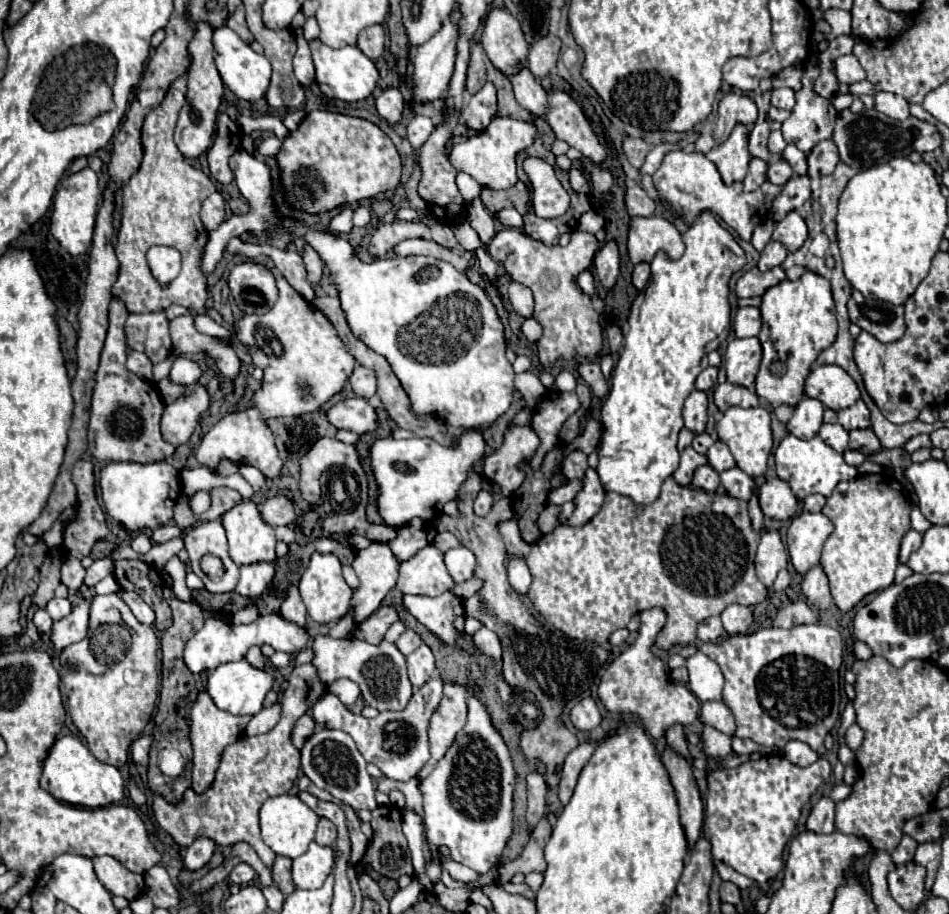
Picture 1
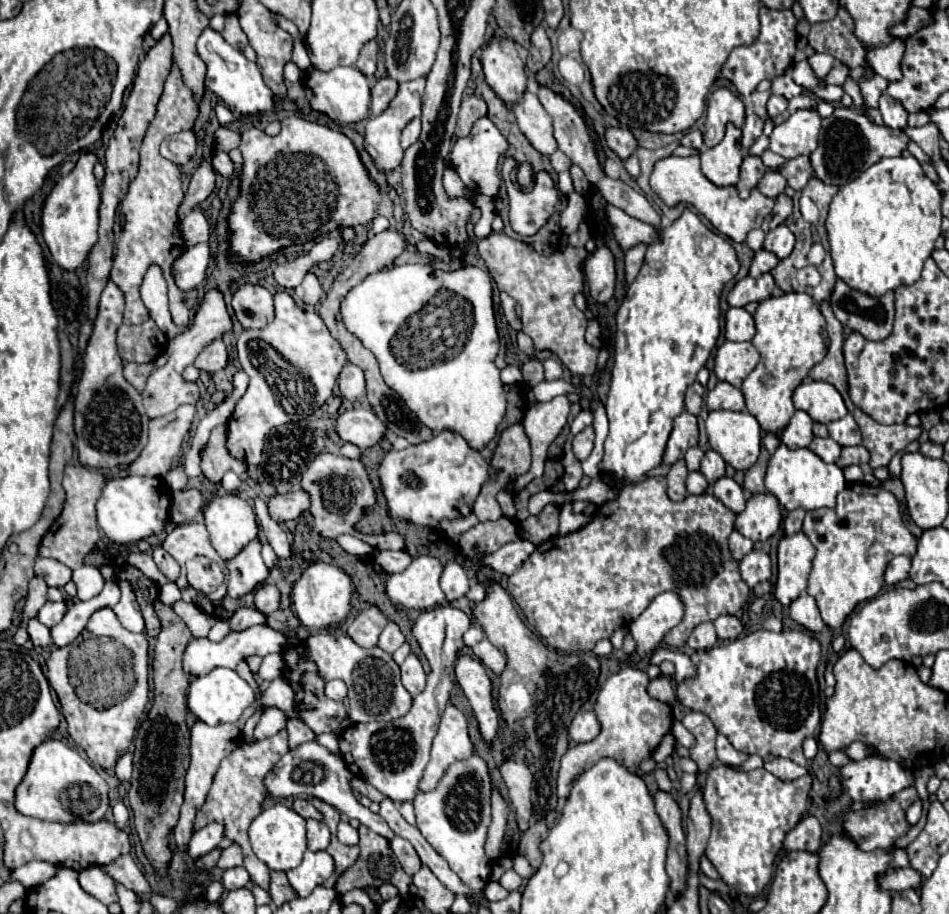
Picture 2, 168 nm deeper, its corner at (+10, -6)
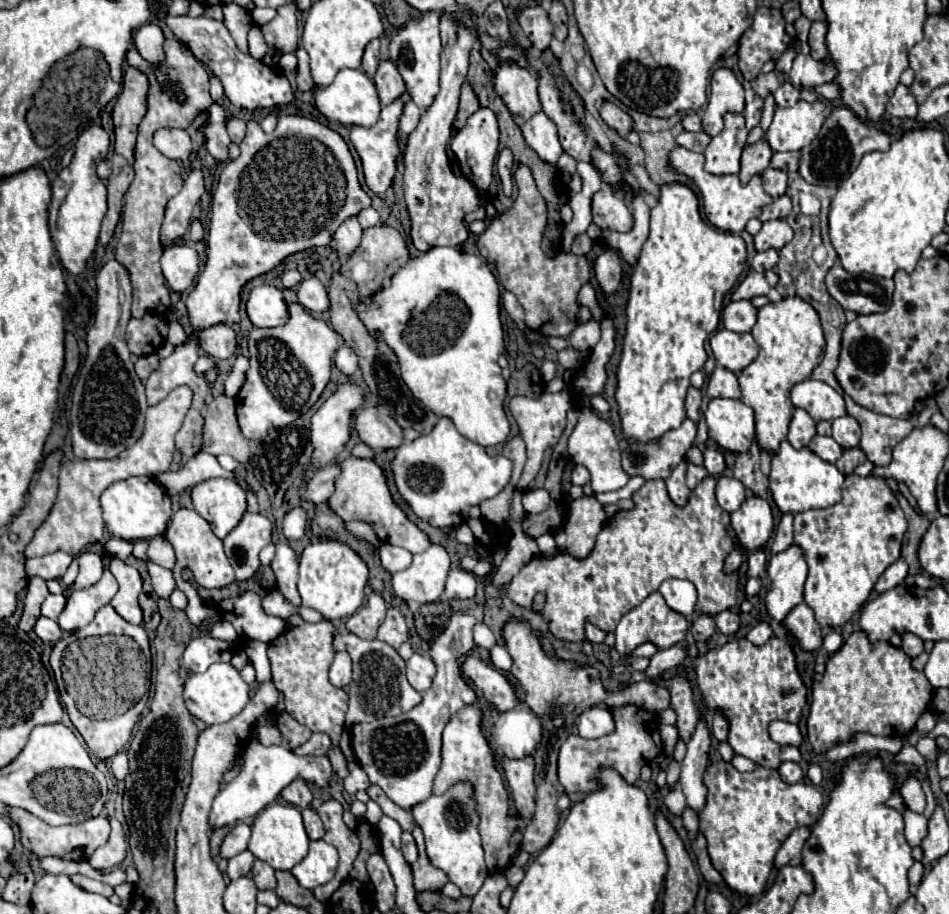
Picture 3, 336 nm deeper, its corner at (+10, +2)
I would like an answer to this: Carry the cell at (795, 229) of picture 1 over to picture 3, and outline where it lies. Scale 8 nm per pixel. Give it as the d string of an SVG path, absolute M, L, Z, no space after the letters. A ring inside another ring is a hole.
M769 220L763 224L763 228L759 230L759 234L755 236L755 248L761 250L769 250L769 248L783 248L787 242L791 242L793 238L793 230L785 220Z

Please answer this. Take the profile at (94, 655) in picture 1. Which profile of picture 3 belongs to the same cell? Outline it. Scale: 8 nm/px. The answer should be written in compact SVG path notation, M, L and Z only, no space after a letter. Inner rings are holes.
M107 604L95 614L91 624L73 632L71 636L65 634L53 646L49 662L60 700L93 756L101 760L115 756L131 740L133 726L149 699L147 690L151 674L151 651L149 637L143 626L129 624L115 612L113 606Z

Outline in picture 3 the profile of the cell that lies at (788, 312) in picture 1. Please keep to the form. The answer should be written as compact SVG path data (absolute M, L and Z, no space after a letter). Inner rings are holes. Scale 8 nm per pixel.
M799 296L783 298L781 302L771 302L759 308L757 324L751 330L755 342L759 344L759 356L753 364L739 372L739 384L743 392L743 402L755 410L755 430L761 448L775 454L781 440L787 436L787 428L795 406L789 400L789 390L793 384L807 380L813 368L823 358L825 338L815 308Z

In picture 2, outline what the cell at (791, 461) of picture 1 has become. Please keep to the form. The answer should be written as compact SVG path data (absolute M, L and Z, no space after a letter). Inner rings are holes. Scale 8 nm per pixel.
M785 444L777 448L771 456L765 476L765 488L779 500L785 510L817 510L817 508L833 508L837 494L847 486L843 478L843 470L837 464L823 462L809 448L789 450Z

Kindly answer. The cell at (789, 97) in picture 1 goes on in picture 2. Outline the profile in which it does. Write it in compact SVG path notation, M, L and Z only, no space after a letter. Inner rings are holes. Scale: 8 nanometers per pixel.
M771 96L769 98L769 102L767 102L767 112L769 112L769 116L779 116L779 114L783 114L787 110L787 98L785 96Z

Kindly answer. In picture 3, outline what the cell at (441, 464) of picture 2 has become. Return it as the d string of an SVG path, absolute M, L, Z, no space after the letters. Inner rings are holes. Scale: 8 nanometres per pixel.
M441 418L437 426L409 444L395 450L391 462L395 484L411 510L431 526L457 528L469 518L469 508L499 494L511 478L511 460L505 456L489 456L479 444L457 432L449 418Z

